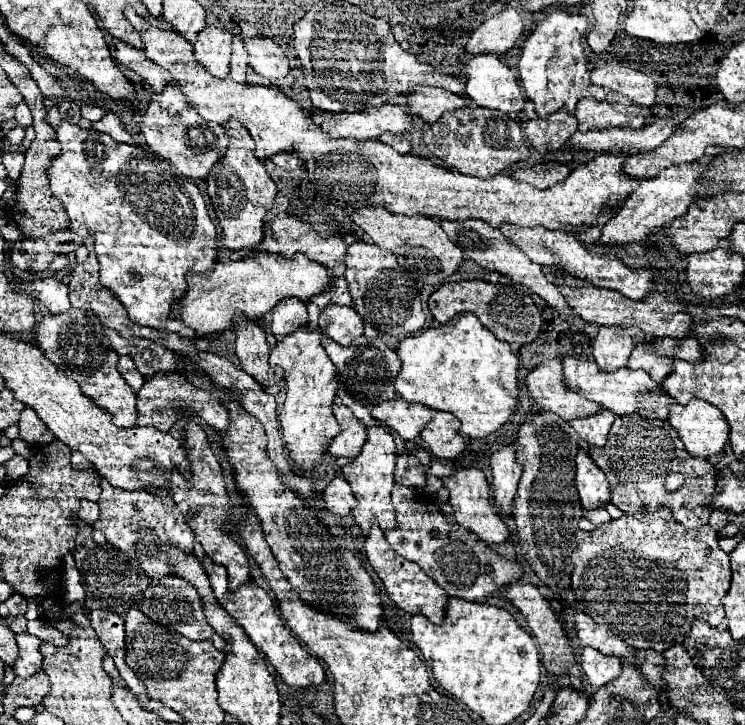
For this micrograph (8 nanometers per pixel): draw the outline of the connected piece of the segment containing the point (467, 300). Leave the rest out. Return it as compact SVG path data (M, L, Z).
M460 280L460 282L448 282L442 284L428 300L432 316L440 322L446 324L460 312L472 312L478 316L478 320L498 338L512 348L522 348L530 342L534 342L540 336L540 326L542 326L542 316L540 308L534 304L534 300L520 290L516 284L492 284L484 280Z

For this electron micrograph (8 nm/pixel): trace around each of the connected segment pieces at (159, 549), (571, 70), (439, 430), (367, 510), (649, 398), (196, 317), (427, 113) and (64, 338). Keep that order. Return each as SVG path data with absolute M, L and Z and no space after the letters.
M108 484L108 486L102 486L98 504L100 504L100 518L92 524L92 528L100 530L110 544L114 544L116 548L122 548L122 552L134 556L134 560L138 560L138 566L142 570L146 570L146 574L150 578L156 580L156 578L172 574L174 568L168 562L170 548L176 546L184 554L194 552L194 532L186 524L184 516L180 514L178 506L174 504L174 500L170 496L160 498L146 490L128 492L128 490L112 488Z
M554 10L542 26L538 26L524 42L522 56L518 62L520 82L526 96L534 102L536 114L540 118L548 118L552 112L560 110L562 106L574 114L576 102L586 96L594 96L602 100L606 92L596 88L590 82L588 62L582 48L582 36L588 30L588 18L582 14L568 14L562 10Z
M436 412L430 424L420 432L420 442L434 458L456 458L466 448L458 428L460 424L452 414Z
M370 426L368 430L368 440L362 446L360 454L342 468L342 476L350 482L356 506L352 510L354 520L362 528L362 534L368 534L368 528L372 524L378 524L382 530L396 528L396 514L394 506L390 502L392 494L392 484L394 484L394 464L396 464L396 448L394 448L394 438L390 432L382 426Z
M564 356L562 358L562 372L564 372L564 384L578 392L580 396L598 402L602 408L612 410L614 414L640 414L646 418L660 418L668 420L670 406L676 402L666 392L662 392L662 386L656 384L644 370L630 370L630 368L618 368L614 372L602 372L594 360L576 358L576 356Z
M260 252L252 258L216 262L216 268L202 274L188 272L188 292L172 304L172 318L180 318L190 326L196 336L212 336L232 326L236 310L248 310L248 318L256 320L272 312L272 308L284 298L298 298L308 302L312 296L330 290L334 278L322 264L314 264L306 256L298 254L290 260L270 252Z
M414 88L406 94L406 98L410 112L420 116L428 124L434 124L442 116L442 112L452 112L468 106L466 96L450 94L442 88Z
M70 308L60 316L52 314L42 318L36 328L36 340L42 352L54 362L54 366L66 372L66 376L70 376L72 380L76 380L86 396L94 398L94 402L104 406L114 416L116 426L136 426L136 394L116 368L118 354L102 334L100 326L86 316L86 310Z

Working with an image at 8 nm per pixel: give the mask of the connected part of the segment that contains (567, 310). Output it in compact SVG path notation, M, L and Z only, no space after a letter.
M440 220L440 226L444 228L444 232L448 234L450 240L454 240L454 244L464 252L464 258L470 258L474 262L478 262L482 268L492 270L492 272L500 272L504 276L508 276L510 280L522 284L524 288L532 290L536 296L540 296L546 304L550 304L552 308L556 308L558 314L562 316L570 316L574 320L578 320L584 328L588 326L580 316L574 316L574 310L566 304L566 298L562 296L562 292L558 290L556 284L548 282L544 268L540 264L530 262L530 258L510 240L506 240L506 236L502 236L502 232L498 228L492 228L490 224L482 222L482 220L462 220L462 222L448 222L448 220Z

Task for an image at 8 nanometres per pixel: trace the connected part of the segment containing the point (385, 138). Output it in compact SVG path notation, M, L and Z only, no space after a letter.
M388 132L388 134L382 134L378 140L394 146L400 154L408 154L408 152L410 152L410 142L408 142L404 136L396 136L396 134L390 134L390 132Z

